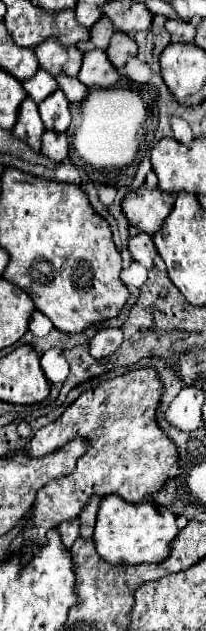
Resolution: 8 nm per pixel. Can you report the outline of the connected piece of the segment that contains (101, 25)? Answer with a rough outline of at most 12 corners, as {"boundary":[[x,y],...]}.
{"boundary":[[101,19],[91,27],[91,39],[79,43],[83,53],[95,47],[107,49],[115,33],[111,19]]}

